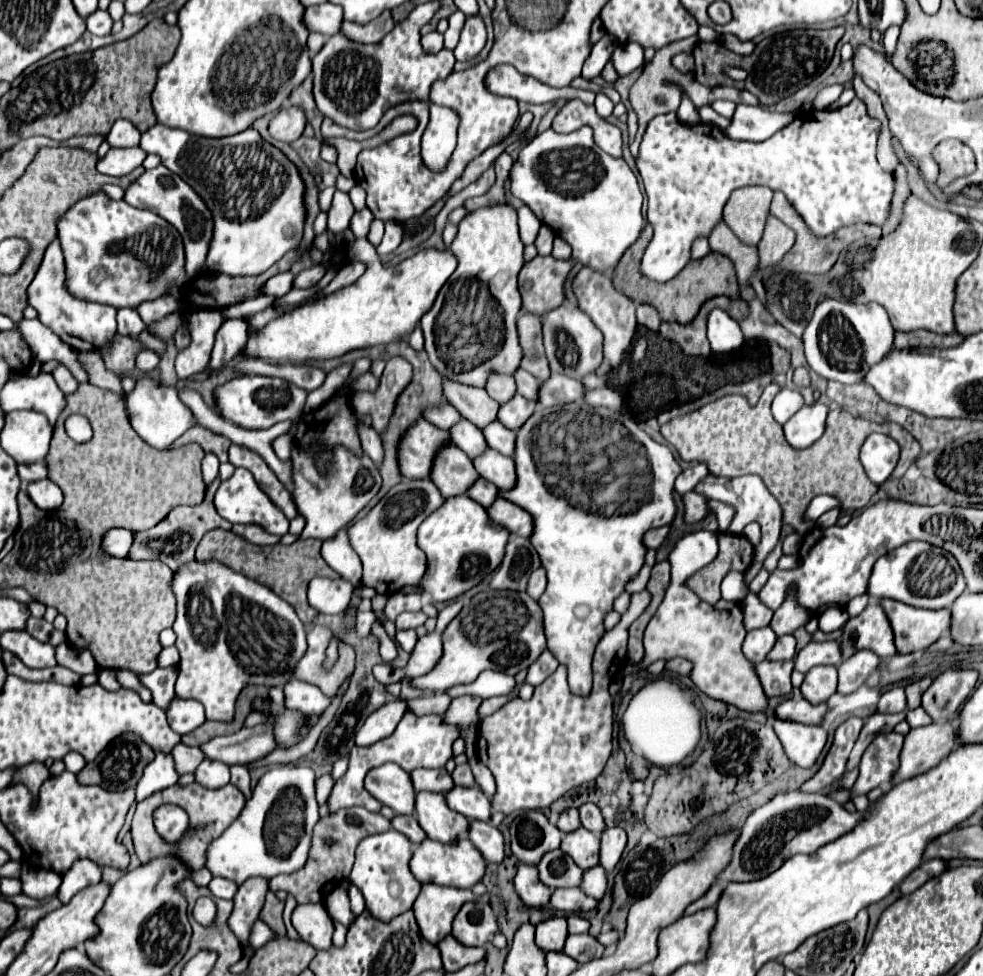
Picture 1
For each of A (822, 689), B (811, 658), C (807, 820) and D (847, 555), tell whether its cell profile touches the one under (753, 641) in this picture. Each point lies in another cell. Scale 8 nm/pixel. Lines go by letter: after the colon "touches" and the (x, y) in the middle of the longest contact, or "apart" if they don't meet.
A: apart
B: apart
C: apart
D: touches (773, 631)

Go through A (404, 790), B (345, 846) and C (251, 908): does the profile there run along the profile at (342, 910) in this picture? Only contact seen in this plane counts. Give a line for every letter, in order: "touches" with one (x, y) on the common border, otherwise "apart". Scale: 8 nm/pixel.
A: apart
B: touches (329, 893)
C: apart

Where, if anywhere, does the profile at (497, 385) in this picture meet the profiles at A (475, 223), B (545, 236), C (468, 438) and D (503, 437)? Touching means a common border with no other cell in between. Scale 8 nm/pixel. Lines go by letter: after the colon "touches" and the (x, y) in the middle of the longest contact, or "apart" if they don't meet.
A: touches (497, 372)
B: apart
C: apart
D: apart

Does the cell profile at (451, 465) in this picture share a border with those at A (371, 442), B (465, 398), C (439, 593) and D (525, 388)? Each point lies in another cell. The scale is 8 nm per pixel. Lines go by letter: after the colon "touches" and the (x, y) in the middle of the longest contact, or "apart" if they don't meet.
A: apart
B: apart
C: touches (456, 496)
D: apart

